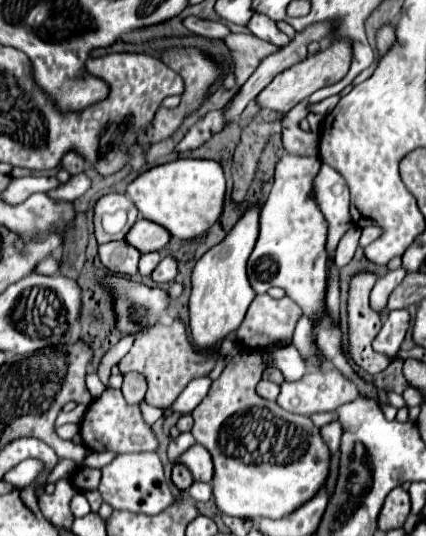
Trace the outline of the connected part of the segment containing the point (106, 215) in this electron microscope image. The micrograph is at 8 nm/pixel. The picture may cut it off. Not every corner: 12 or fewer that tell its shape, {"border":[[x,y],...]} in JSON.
{"border":[[123,193],[95,205],[99,243],[123,239],[137,207]]}

